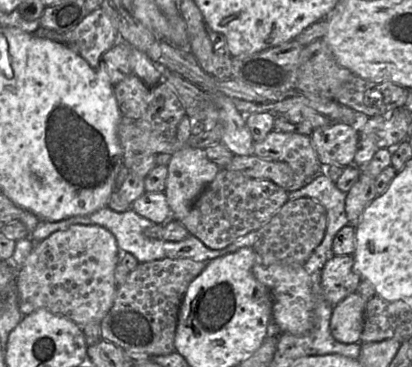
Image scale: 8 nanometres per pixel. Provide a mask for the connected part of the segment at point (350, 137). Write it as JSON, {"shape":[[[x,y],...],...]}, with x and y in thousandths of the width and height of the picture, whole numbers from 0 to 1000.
{"shape":[[[808,332],[760,354],[752,371],[782,452],[859,450],[874,365],[867,343]]]}

